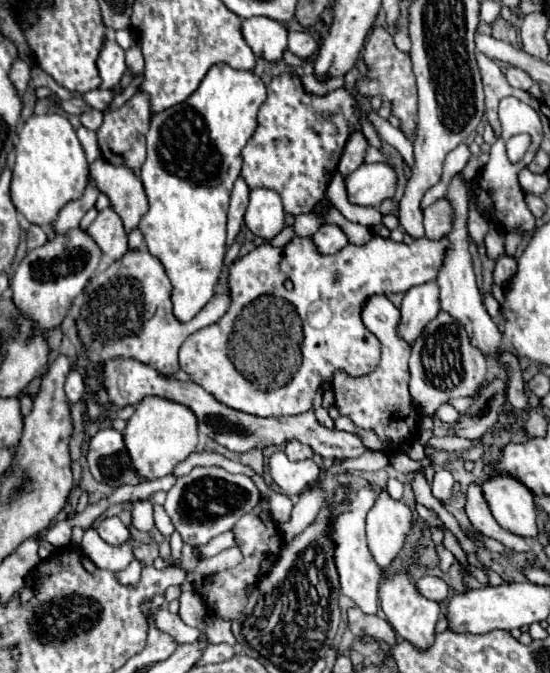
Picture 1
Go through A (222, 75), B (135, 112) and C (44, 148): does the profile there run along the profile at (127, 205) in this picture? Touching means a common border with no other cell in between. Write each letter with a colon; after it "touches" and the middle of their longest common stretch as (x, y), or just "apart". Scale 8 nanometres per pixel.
A: touches (147, 200)
B: touches (119, 165)
C: touches (87, 173)

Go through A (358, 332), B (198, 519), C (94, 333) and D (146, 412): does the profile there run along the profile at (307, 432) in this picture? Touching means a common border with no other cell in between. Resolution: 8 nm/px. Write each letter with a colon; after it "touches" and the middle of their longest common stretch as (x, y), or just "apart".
A: touches (242, 410)
B: apart
C: touches (141, 362)
D: touches (175, 402)

